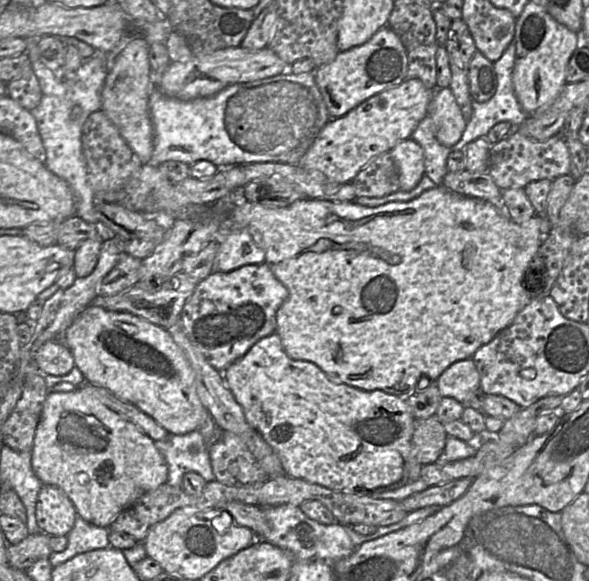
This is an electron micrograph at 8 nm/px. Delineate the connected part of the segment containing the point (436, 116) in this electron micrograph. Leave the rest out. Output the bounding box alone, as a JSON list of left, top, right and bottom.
[428,87,467,147]

